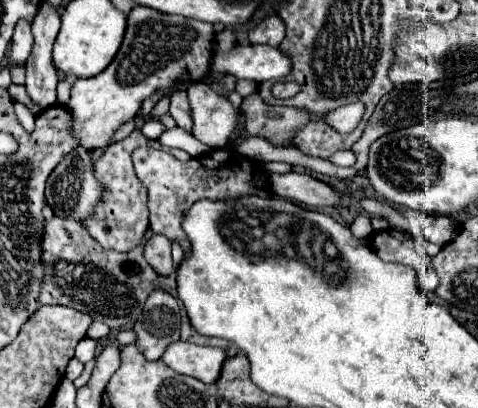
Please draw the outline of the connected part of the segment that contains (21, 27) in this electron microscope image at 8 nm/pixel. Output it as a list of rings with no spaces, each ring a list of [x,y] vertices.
[[[21,20],[15,28],[13,40],[11,40],[11,52],[9,52],[9,66],[21,66],[27,62],[29,52],[33,46],[33,36],[31,36],[31,24]]]

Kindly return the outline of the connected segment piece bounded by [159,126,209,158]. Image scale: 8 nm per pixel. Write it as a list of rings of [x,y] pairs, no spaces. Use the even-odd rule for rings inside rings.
[[[178,126],[165,130],[165,132],[159,136],[159,142],[161,142],[163,146],[181,148],[181,150],[185,150],[191,158],[193,158],[193,156],[201,156],[201,154],[205,154],[205,152],[209,150],[209,148],[207,148],[203,142],[199,142],[192,133],[186,132]]]

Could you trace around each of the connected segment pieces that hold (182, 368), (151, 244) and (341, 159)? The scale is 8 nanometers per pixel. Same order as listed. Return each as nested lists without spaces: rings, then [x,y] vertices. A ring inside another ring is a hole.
[[[183,340],[173,342],[163,354],[163,362],[169,368],[193,376],[205,384],[215,384],[215,380],[219,380],[225,358],[227,354],[221,348],[197,346]]]
[[[151,236],[151,240],[145,246],[145,258],[159,276],[171,276],[173,274],[171,242],[165,236]]]
[[[341,150],[341,152],[335,152],[333,156],[329,156],[329,162],[333,162],[335,166],[351,166],[351,164],[355,164],[355,154],[351,150]]]

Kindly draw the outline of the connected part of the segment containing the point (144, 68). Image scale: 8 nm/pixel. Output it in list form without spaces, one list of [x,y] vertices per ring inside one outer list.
[[[137,6],[127,14],[127,32],[125,40],[115,56],[115,60],[97,76],[93,78],[79,78],[75,80],[71,88],[71,98],[67,102],[67,110],[73,116],[73,138],[79,140],[79,146],[97,150],[111,144],[113,134],[121,124],[137,116],[137,110],[141,108],[143,100],[151,96],[155,90],[161,90],[177,80],[181,82],[197,82],[199,78],[209,74],[209,62],[213,56],[213,24],[199,22],[199,20],[187,20],[183,16],[169,16],[161,14],[157,10]]]

